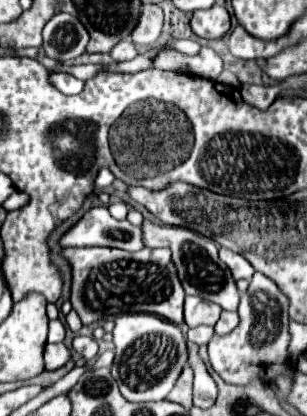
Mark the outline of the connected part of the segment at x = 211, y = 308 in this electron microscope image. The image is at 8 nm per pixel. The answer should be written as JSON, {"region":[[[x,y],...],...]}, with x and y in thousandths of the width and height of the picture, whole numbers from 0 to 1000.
{"region":[[[606,712],[599,726],[599,774],[612,788],[638,788],[651,779],[704,779],[723,740],[697,726],[671,726],[645,712]]]}

